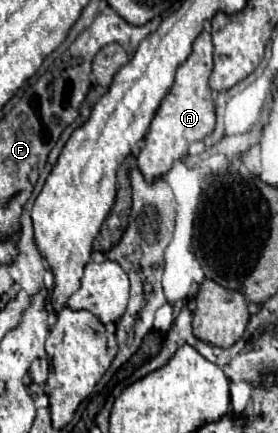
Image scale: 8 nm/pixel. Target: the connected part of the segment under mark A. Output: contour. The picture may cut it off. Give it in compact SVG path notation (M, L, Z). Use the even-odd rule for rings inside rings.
M202 31L200 37L194 43L192 55L182 63L176 71L176 81L162 101L160 109L156 111L156 117L150 125L150 131L146 135L146 145L138 155L138 169L146 177L146 181L156 181L158 177L166 175L176 161L182 161L182 157L188 155L188 145L194 141L202 141L208 137L216 127L216 113L214 113L214 101L212 101L212 89L208 85L214 61L214 45L208 31Z

